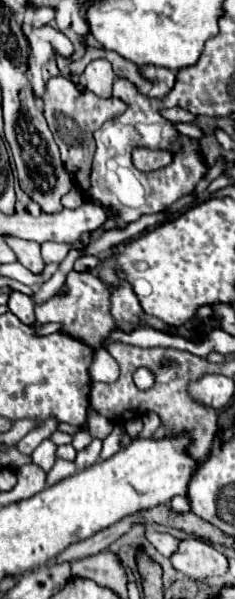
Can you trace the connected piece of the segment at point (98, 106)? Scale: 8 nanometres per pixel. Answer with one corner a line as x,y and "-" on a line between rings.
51,77
45,85
45,93
41,97
43,101
43,115
47,119
47,125
55,137
55,143
61,149
61,159
65,163
67,173
71,175
73,183
81,189
89,187
89,169
91,169
91,159
95,153
95,141
93,141
93,131
97,131
103,121
113,119
125,111
125,103
111,97
111,99
101,99
95,93
85,93
85,99
81,99
81,93
77,91
75,83
67,77

